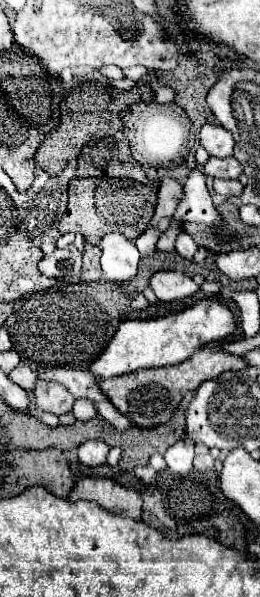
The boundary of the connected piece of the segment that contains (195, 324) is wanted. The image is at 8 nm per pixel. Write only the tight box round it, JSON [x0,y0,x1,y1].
[87,300,235,380]

